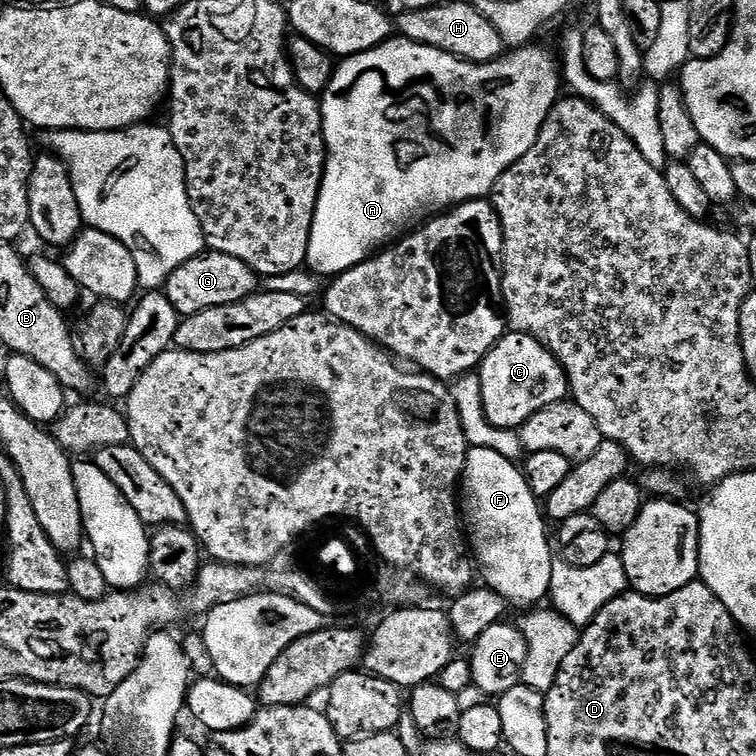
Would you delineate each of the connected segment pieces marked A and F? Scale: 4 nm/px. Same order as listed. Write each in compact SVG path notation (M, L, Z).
M389 38L376 48L343 57L335 65L332 77L328 79L328 84L319 97L326 159L324 177L320 183L320 193L316 199L312 229L308 238L306 259L307 267L315 275L321 278L335 278L341 272L358 266L363 260L367 260L369 256L381 251L385 246L401 239L405 233L415 229L421 222L455 205L465 204L468 200L479 200L491 193L492 187L496 185L496 179L514 162L518 162L518 158L522 158L522 154L526 154L530 146L534 146L542 130L542 122L546 122L550 110L562 96L560 92L562 68L557 57L556 60L552 57L550 49L535 48L534 45L535 43L529 42L522 48L505 51L504 55L497 60L491 60L485 64L471 64L469 60L459 60L458 57L446 54L437 48L415 44L413 40Z
M469 447L468 457L464 463L464 475L462 477L462 487L458 492L458 512L462 517L462 528L466 533L467 543L470 545L471 555L474 557L475 567L484 575L483 583L489 588L493 588L504 601L509 605L512 604L528 604L524 606L536 606L540 599L546 596L546 564L544 568L544 560L551 561L554 556L554 544L550 539L546 523L545 513L542 511L541 501L532 493L530 486L526 482L521 465L515 460L507 460L502 458L502 454L498 454L498 450L486 450L485 448Z

